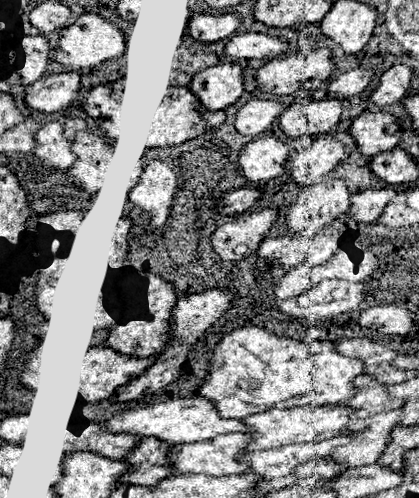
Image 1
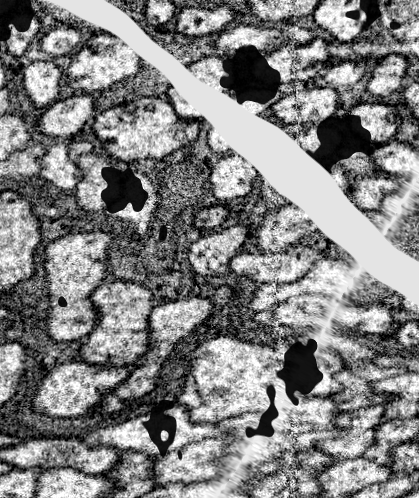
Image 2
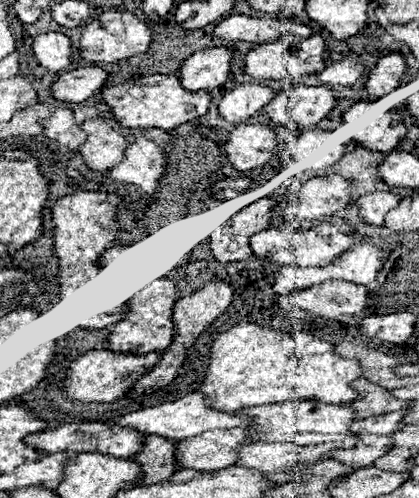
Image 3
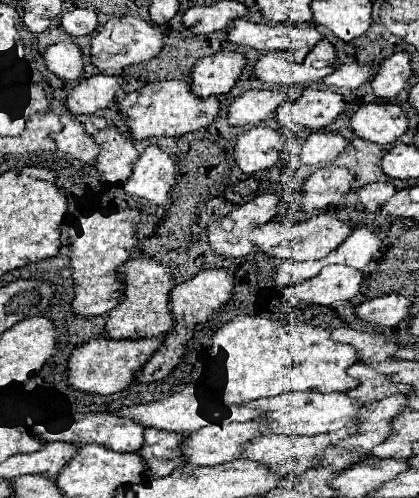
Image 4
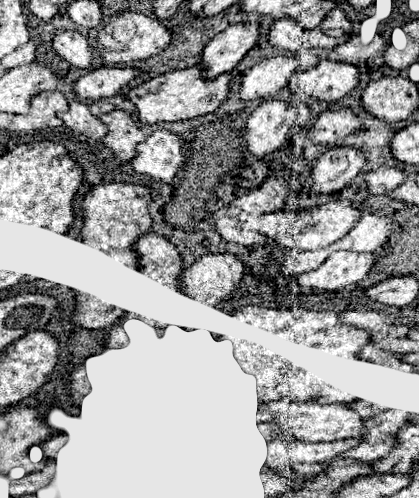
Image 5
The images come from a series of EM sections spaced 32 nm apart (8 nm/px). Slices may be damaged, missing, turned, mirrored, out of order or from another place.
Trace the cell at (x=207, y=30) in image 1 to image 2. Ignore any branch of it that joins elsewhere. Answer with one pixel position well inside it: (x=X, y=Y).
(x=192, y=22)

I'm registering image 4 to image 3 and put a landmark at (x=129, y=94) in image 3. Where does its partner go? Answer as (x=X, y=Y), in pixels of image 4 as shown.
(x=136, y=103)

